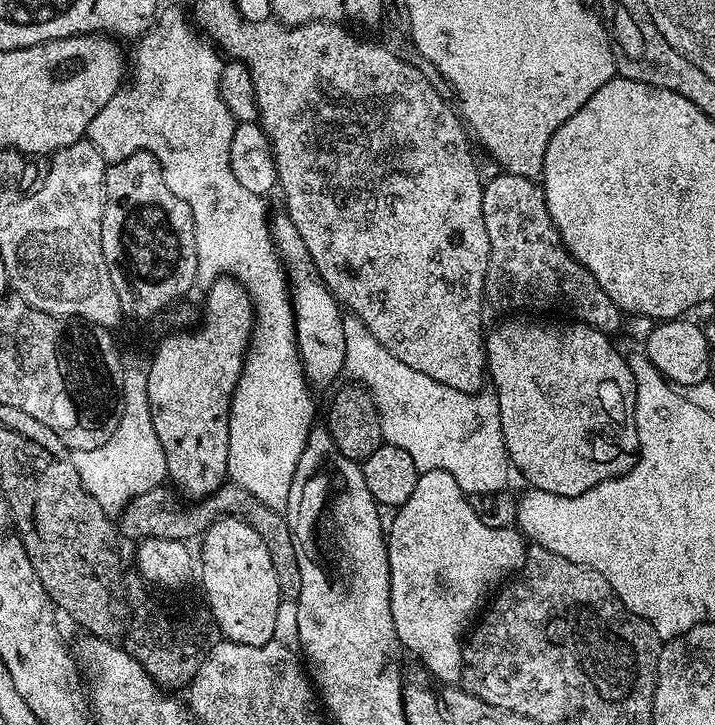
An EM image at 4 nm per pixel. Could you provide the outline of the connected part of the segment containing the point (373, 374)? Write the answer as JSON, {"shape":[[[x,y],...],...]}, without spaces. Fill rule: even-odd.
{"shape":[[[345,315],[344,333],[346,334],[346,358],[344,359],[343,375],[355,382],[374,398],[376,409],[380,415],[380,425],[385,444],[398,446],[398,450],[406,450],[410,458],[414,458],[414,466],[425,472],[430,470],[446,470],[454,474],[454,482],[469,497],[481,496],[497,491],[501,487],[500,472],[509,471],[508,451],[504,449],[500,411],[495,391],[481,390],[463,392],[454,390],[442,382],[434,382],[426,374],[418,374],[418,370],[410,370],[406,362],[394,358],[386,346],[366,330],[366,326],[357,316]]]}

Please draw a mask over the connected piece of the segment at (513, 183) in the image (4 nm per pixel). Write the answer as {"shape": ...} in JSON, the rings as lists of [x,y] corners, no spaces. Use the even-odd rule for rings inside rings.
{"shape":[[[499,174],[492,181],[484,184],[482,194],[482,218],[486,222],[486,235],[490,238],[490,258],[486,270],[484,295],[487,303],[501,308],[504,314],[532,314],[528,312],[544,312],[551,304],[560,300],[560,291],[572,292],[580,296],[580,324],[588,324],[600,332],[615,334],[622,328],[622,313],[616,303],[598,286],[594,274],[586,270],[568,252],[568,247],[562,242],[558,230],[548,213],[543,187],[535,179],[526,176],[509,176]]]}

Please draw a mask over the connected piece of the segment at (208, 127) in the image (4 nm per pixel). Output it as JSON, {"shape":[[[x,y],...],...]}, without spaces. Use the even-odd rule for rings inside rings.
{"shape":[[[176,4],[159,9],[155,24],[139,37],[135,45],[136,70],[130,74],[132,85],[116,92],[114,98],[110,98],[110,102],[106,102],[106,106],[94,114],[94,122],[90,122],[86,139],[96,147],[106,162],[130,158],[130,154],[137,150],[154,154],[162,166],[162,178],[166,178],[166,186],[170,186],[172,193],[182,198],[186,206],[190,206],[190,214],[194,218],[194,242],[198,254],[197,285],[207,286],[222,276],[230,276],[241,284],[252,301],[252,339],[244,355],[244,369],[232,395],[228,419],[228,480],[254,494],[262,506],[270,506],[270,510],[284,514],[288,511],[290,482],[294,478],[298,458],[302,458],[308,431],[314,427],[315,420],[312,419],[316,416],[316,404],[308,393],[310,388],[304,378],[300,352],[296,348],[296,317],[292,314],[286,269],[272,242],[272,229],[266,220],[264,223],[265,201],[258,194],[250,194],[250,190],[246,190],[246,186],[242,186],[242,182],[238,182],[230,170],[230,138],[234,138],[237,121],[220,96],[221,53],[197,31],[186,12],[185,16]]]}

